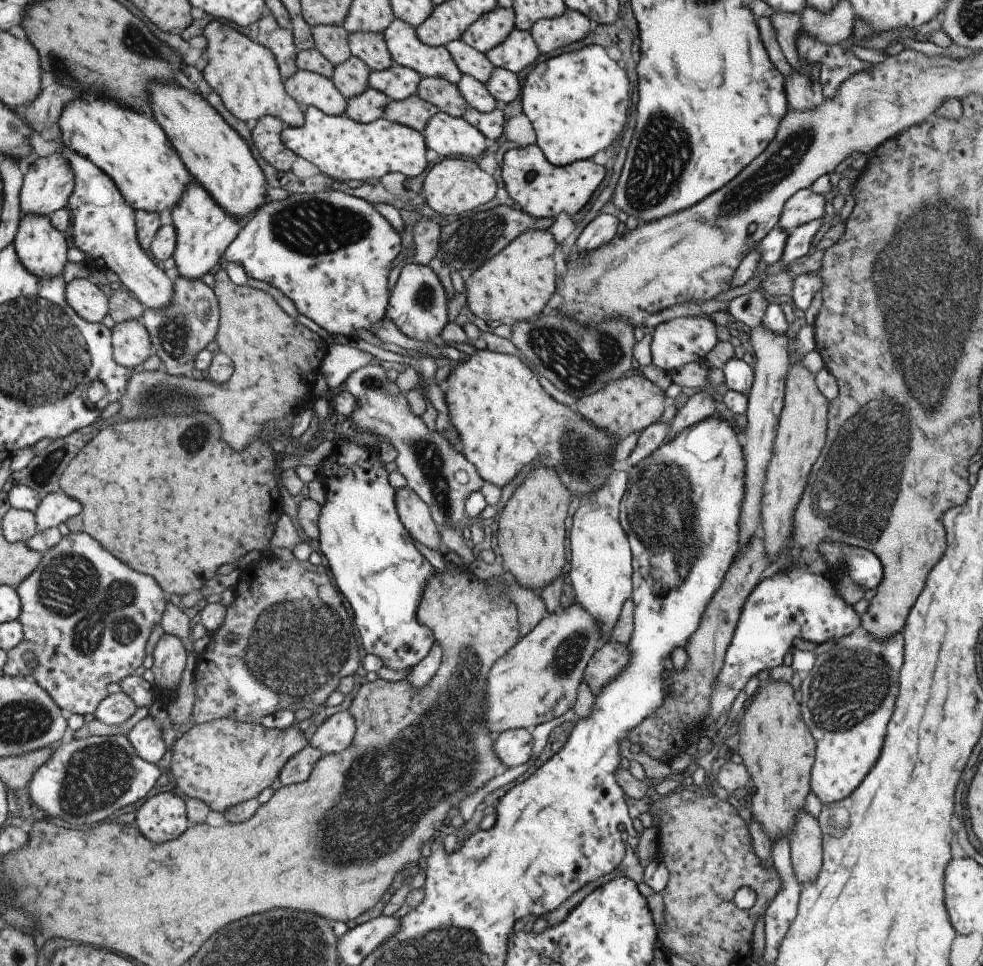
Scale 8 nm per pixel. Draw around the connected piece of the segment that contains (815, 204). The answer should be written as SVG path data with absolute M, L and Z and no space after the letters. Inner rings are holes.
M806 188L796 192L784 206L777 227L788 234L798 226L804 226L812 220L818 220L825 215L824 206L827 196L816 194L812 188Z

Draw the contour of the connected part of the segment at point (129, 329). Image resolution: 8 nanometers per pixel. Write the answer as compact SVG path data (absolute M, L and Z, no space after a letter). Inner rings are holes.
M141 320L116 323L111 331L116 364L133 370L154 353L148 329Z

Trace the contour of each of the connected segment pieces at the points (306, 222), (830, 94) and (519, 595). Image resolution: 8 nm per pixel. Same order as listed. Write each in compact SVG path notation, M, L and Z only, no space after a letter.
M324 190L312 194L294 193L284 200L264 204L247 220L223 256L226 262L240 264L248 277L278 288L294 302L299 314L316 322L326 332L358 340L355 332L367 330L386 316L390 264L401 250L399 232L368 201L340 190Z
M800 31L796 34L796 50L798 57L804 58L808 64L820 64L818 78L822 84L823 98L834 98L844 80L870 68L868 62L859 60L850 50L844 50L844 44L830 46Z
M519 585L506 590L509 599L517 606L517 619L521 638L532 632L536 625L548 614L546 605L539 592L534 592Z

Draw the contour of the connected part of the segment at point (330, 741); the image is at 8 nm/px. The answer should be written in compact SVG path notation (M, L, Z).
M348 710L335 713L331 717L321 719L314 732L309 746L325 754L334 754L346 750L355 737L356 723Z

